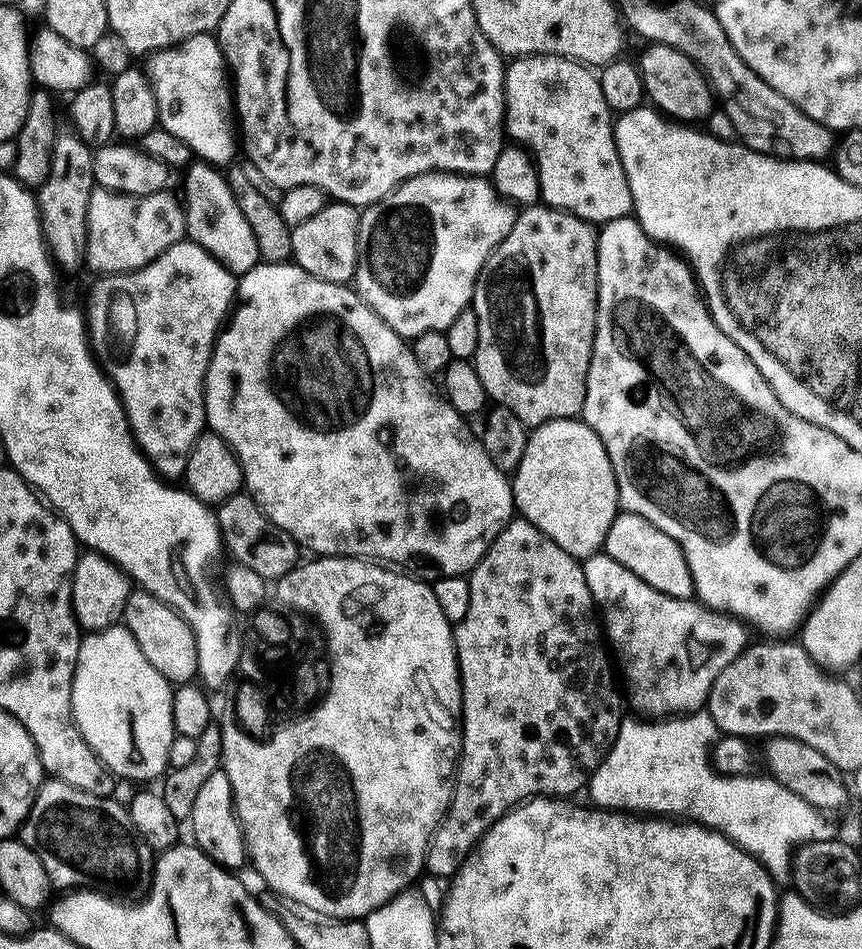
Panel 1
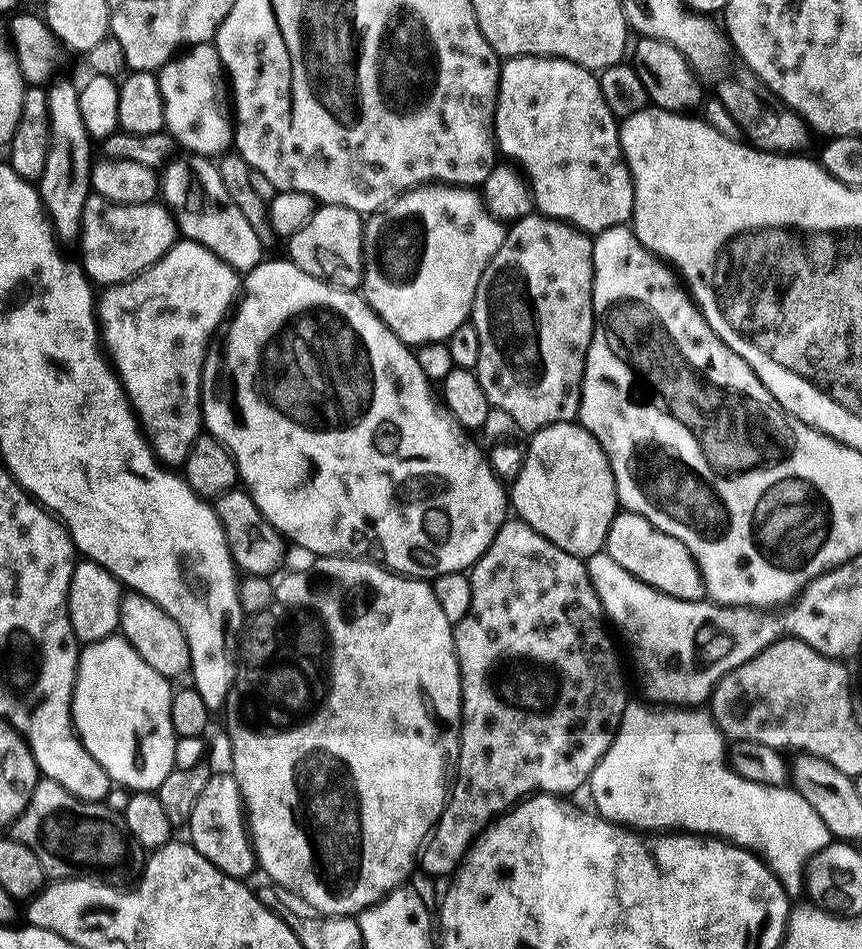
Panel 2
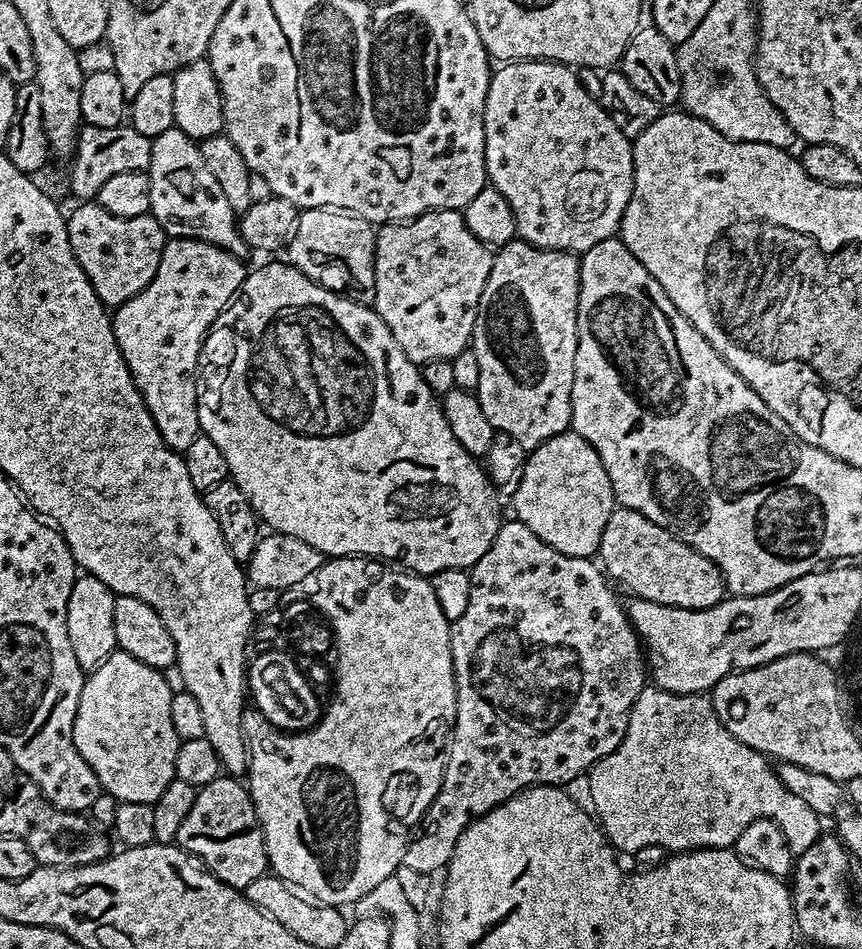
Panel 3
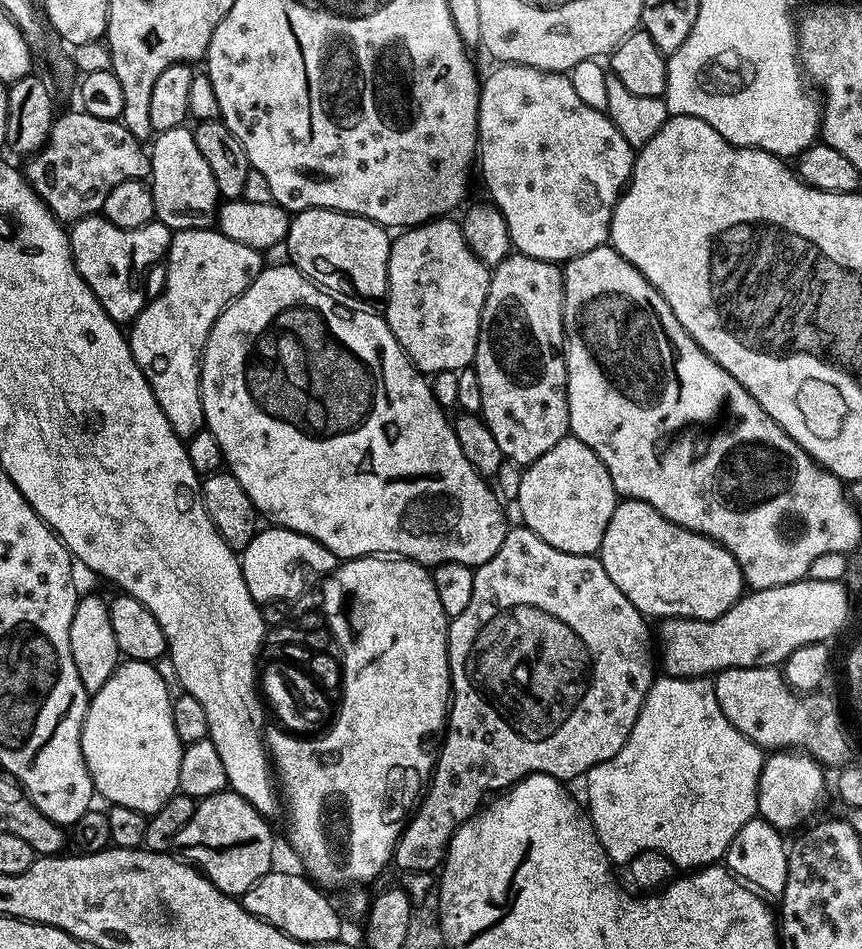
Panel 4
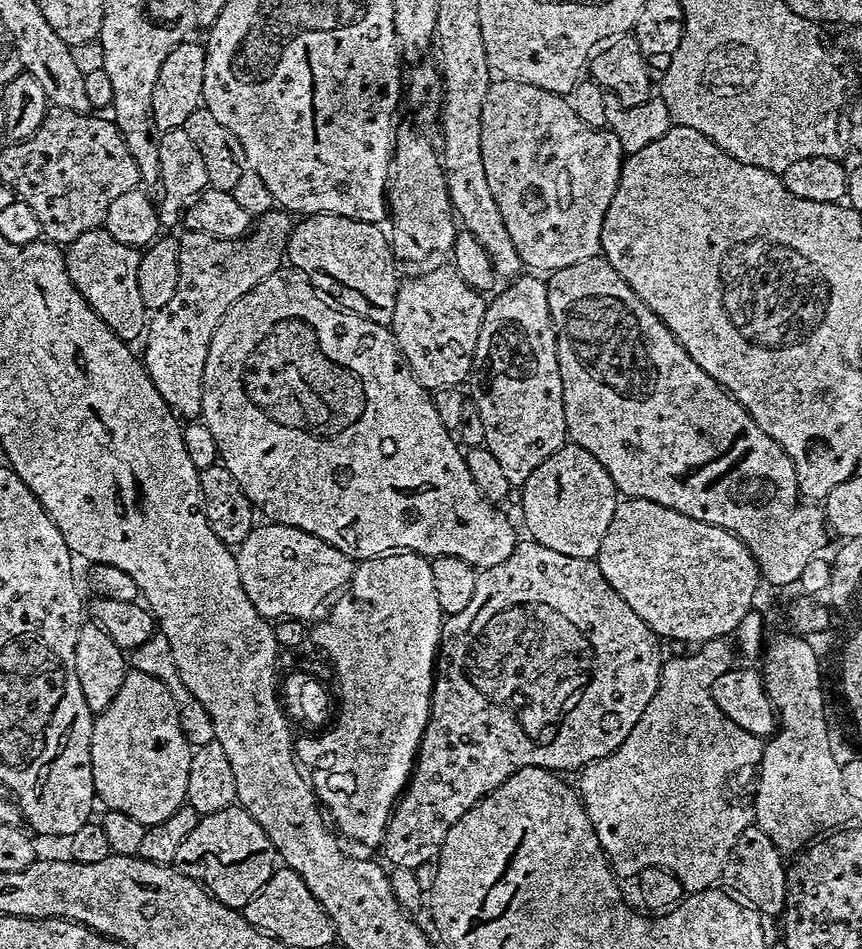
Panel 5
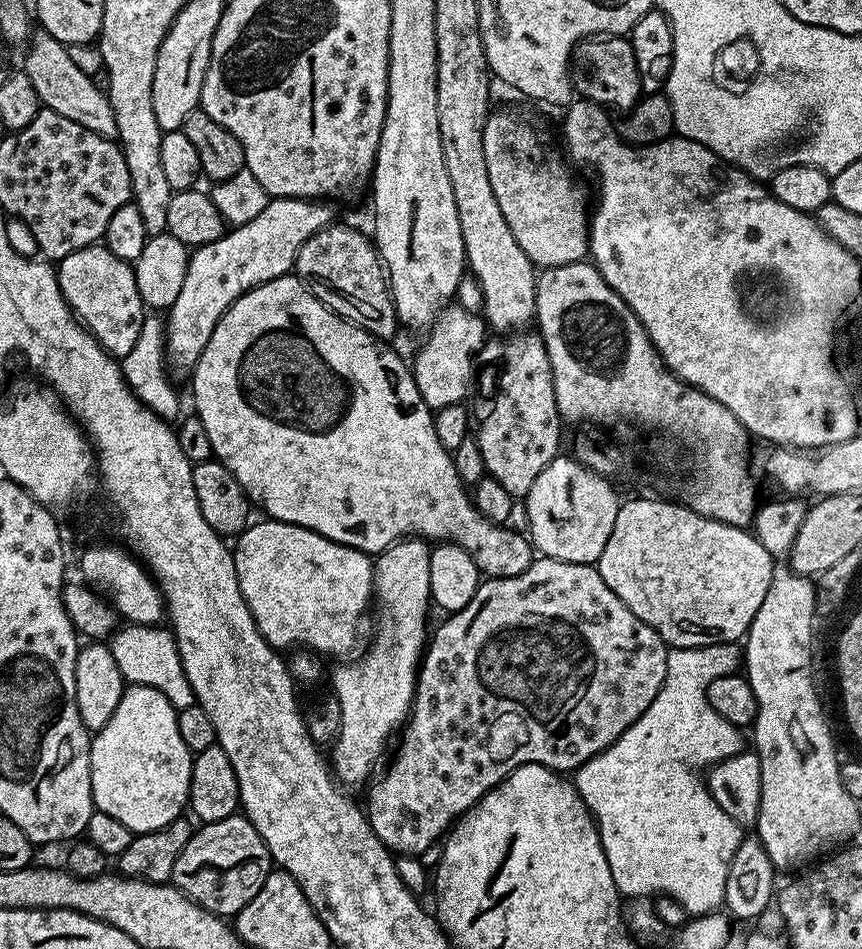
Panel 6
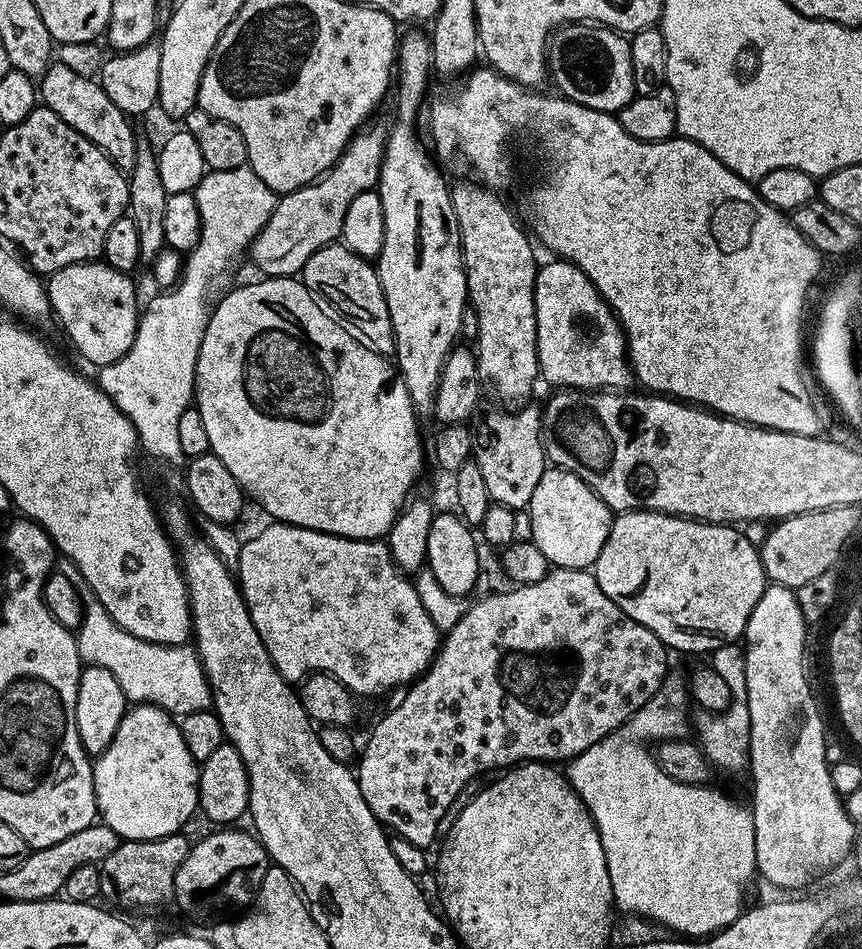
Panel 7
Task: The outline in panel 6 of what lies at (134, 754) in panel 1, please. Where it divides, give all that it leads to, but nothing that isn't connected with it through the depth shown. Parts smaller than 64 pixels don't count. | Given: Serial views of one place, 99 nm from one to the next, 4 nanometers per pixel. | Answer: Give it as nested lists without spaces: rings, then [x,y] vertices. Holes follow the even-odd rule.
[[[133,684],[131,686],[125,687],[124,693],[122,694],[122,698],[118,702],[118,710],[114,710],[114,718],[110,718],[110,722],[106,722],[106,726],[102,726],[102,730],[100,732],[98,732],[98,733],[95,733],[95,735],[93,735],[91,737],[91,740],[90,740],[90,782],[92,783],[92,803],[94,805],[95,811],[97,811],[97,812],[105,812],[106,814],[110,814],[110,818],[118,818],[118,822],[122,822],[122,826],[126,826],[134,834],[139,834],[141,832],[153,832],[154,830],[158,830],[159,828],[165,828],[165,826],[168,825],[171,820],[179,820],[179,819],[181,819],[181,816],[182,816],[183,812],[180,812],[180,811],[182,811],[182,810],[185,811],[185,808],[186,808],[186,805],[187,805],[187,802],[188,802],[188,793],[187,793],[187,791],[180,790],[180,793],[178,793],[177,796],[172,796],[172,797],[168,797],[166,793],[160,792],[160,791],[163,790],[163,788],[168,788],[168,787],[171,786],[171,784],[178,783],[179,780],[180,780],[180,776],[181,776],[180,783],[181,783],[181,781],[187,782],[187,780],[189,780],[189,778],[192,777],[192,762],[193,762],[194,756],[193,756],[193,753],[189,752],[189,750],[186,747],[186,745],[182,742],[182,734],[180,734],[178,732],[178,722],[176,721],[176,713],[177,713],[177,711],[178,710],[175,708],[175,706],[173,706],[173,704],[170,703],[169,700],[166,698],[166,694],[162,694],[156,688],[151,688],[150,686],[142,686],[141,684]],[[131,728],[137,728],[137,730],[140,731],[140,732],[149,732],[149,734],[152,735],[152,737],[150,737],[149,740],[148,740],[148,744],[149,744],[148,752],[149,752],[150,755],[152,755],[152,757],[150,757],[148,761],[140,760],[140,761],[137,762],[137,764],[136,764],[136,776],[140,780],[145,780],[145,782],[148,783],[149,786],[152,787],[154,791],[160,792],[160,793],[152,792],[152,793],[149,794],[148,797],[145,798],[145,800],[127,800],[126,797],[120,796],[128,788],[128,780],[127,780],[126,777],[124,777],[124,732],[130,731]]]

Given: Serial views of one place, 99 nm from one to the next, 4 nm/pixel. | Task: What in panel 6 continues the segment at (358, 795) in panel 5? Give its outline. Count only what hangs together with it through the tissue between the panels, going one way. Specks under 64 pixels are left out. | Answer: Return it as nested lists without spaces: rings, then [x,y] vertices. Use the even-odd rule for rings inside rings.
[[[405,538],[375,557],[374,596],[376,592],[376,608],[380,611],[376,637],[357,664],[340,662],[332,672],[332,692],[341,704],[341,728],[330,748],[330,764],[345,785],[363,785],[373,775],[372,767],[384,743],[396,727],[397,731],[407,721],[412,710],[416,678],[429,631],[428,608],[432,598],[429,551],[429,545],[423,539]]]

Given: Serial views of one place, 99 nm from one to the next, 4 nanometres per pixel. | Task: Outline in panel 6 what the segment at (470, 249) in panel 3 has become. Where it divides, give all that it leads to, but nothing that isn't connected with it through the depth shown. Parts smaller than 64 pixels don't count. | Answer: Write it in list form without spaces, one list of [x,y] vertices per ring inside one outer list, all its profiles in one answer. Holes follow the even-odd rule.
[[[456,306],[449,307],[438,322],[433,323],[427,333],[428,342],[421,346],[416,361],[410,364],[412,376],[428,408],[439,410],[467,401],[474,388],[477,357],[486,343],[484,332],[486,324],[479,315],[463,312]]]

